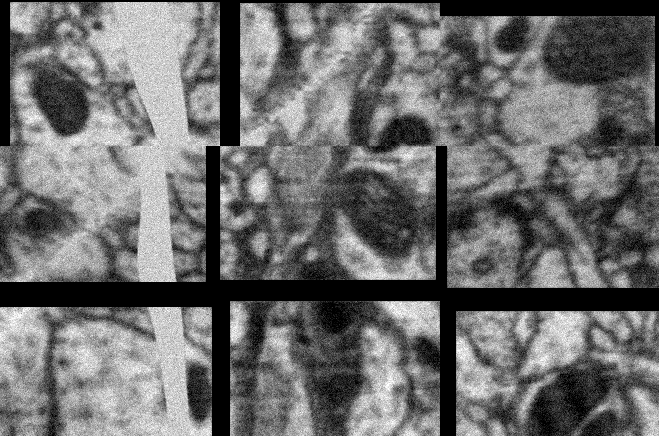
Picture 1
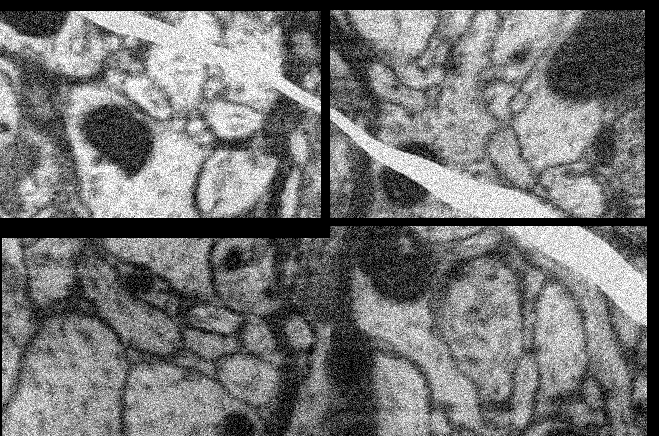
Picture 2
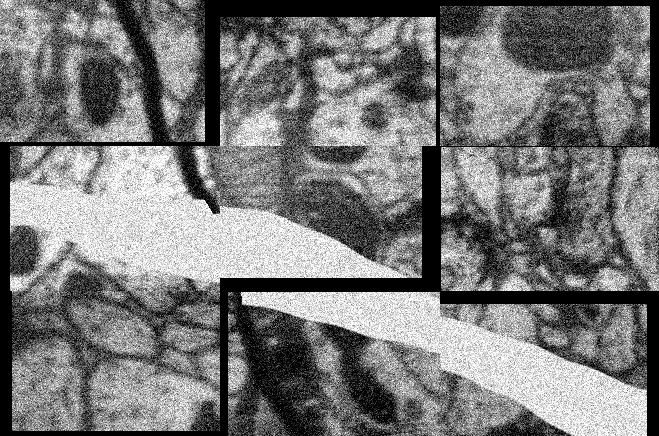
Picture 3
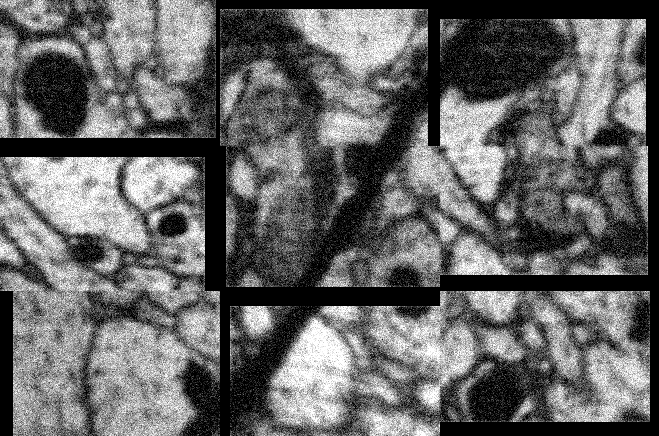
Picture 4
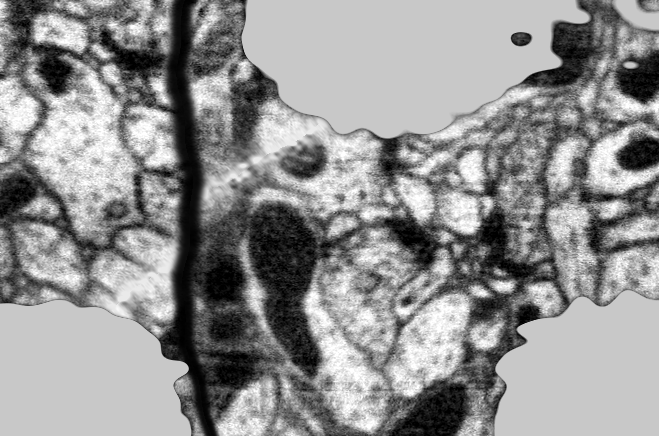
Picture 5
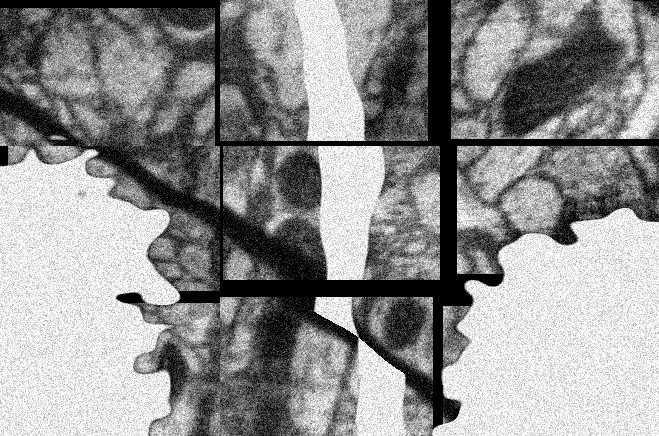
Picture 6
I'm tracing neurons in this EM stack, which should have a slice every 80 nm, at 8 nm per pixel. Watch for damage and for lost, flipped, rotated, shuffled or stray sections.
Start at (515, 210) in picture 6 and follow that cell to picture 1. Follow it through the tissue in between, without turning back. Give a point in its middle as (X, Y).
(596, 176)

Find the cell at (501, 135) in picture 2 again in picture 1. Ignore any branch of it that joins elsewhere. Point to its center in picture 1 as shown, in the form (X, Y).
(530, 150)

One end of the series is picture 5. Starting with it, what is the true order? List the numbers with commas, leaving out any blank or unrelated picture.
5, 3, 1, 2, 4, 6

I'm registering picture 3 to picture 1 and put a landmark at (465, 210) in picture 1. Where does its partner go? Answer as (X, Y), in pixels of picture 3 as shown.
(411, 213)

